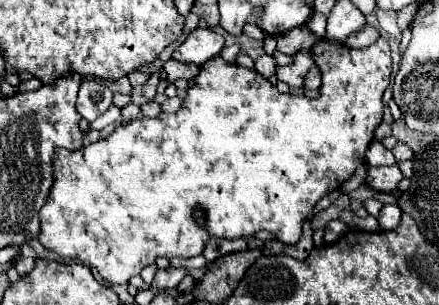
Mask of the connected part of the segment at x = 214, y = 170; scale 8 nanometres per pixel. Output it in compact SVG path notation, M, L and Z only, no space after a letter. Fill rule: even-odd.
M319 38L313 48L311 56L315 65L319 68L322 76L321 88L317 98L305 98L293 96L293 94L281 94L267 78L261 78L257 70L243 68L239 64L229 64L221 56L211 58L201 66L201 72L193 80L191 88L187 90L187 96L183 98L183 106L175 114L159 114L157 118L137 118L127 124L121 124L113 130L113 134L105 140L97 140L95 144L89 144L79 150L57 150L53 156L53 184L49 190L49 196L45 200L45 206L39 211L40 232L38 240L47 250L63 256L63 258L77 258L87 266L97 268L97 272L109 282L109 284L127 284L131 276L139 274L145 266L153 264L155 258L165 256L165 258L191 258L197 254L203 254L203 248L211 236L217 238L243 238L243 236L253 236L259 230L271 232L279 242L283 244L293 244L301 236L301 226L305 216L311 212L315 202L323 198L325 194L341 188L345 180L349 180L355 172L355 168L365 162L365 150L373 140L375 128L383 120L383 92L389 86L389 76L391 76L391 52L389 52L389 42L387 38L379 38L375 44L355 50L349 48L343 42L333 42L327 38ZM203 208L207 224L199 226L193 220L193 210Z

